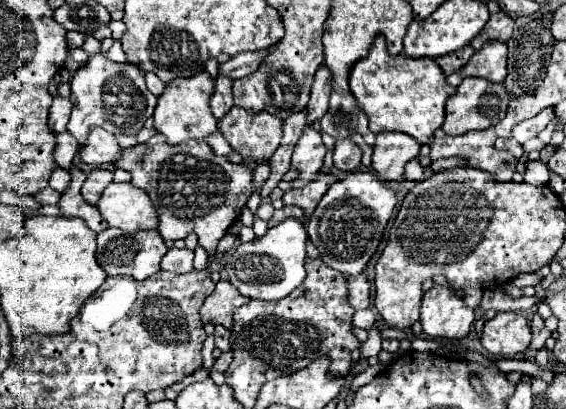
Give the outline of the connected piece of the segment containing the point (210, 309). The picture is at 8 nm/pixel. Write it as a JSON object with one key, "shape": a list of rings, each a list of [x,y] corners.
{"shape":[[[219,281],[215,291],[205,299],[201,307],[201,319],[203,323],[211,325],[225,325],[227,329],[233,327],[233,311],[241,307],[243,303],[249,303],[249,299],[237,295],[237,287],[233,289],[229,281]]]}

